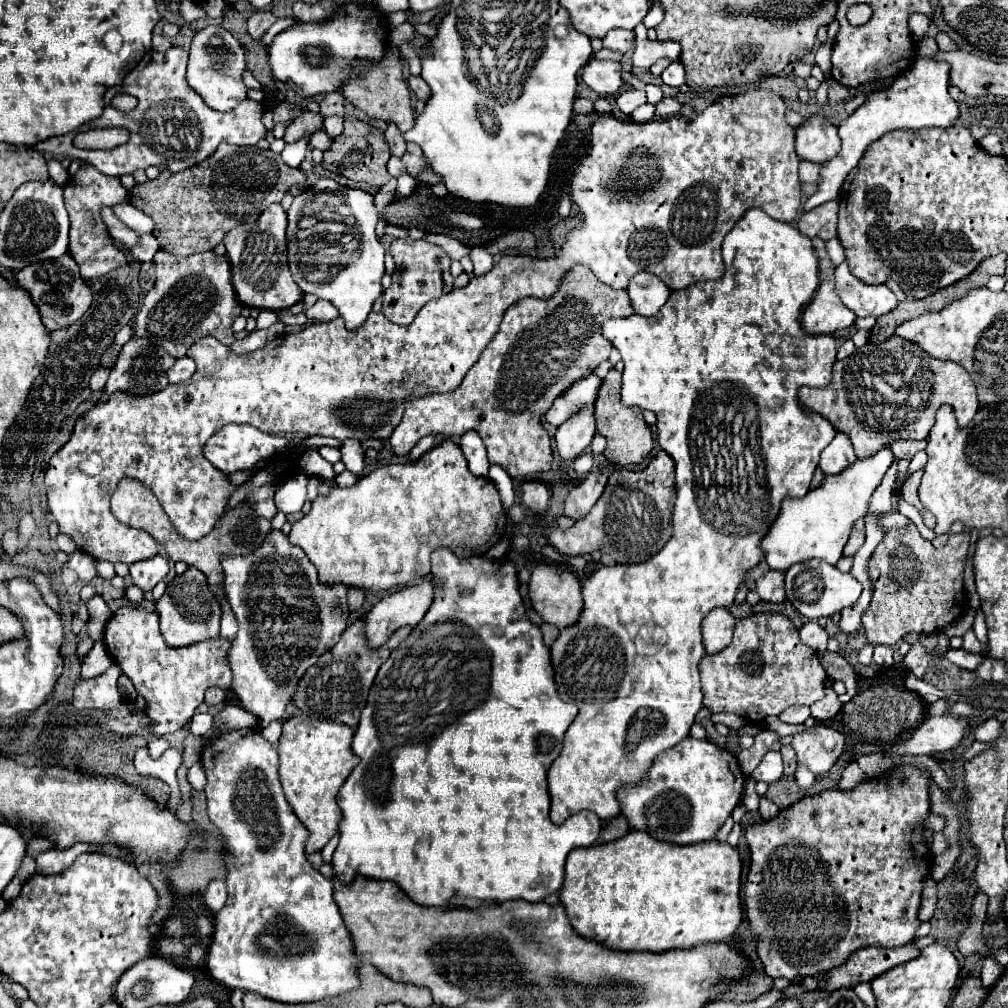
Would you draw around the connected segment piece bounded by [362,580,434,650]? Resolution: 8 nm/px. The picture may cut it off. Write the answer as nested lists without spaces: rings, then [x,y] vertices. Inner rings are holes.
[[[424,580],[422,584],[416,584],[416,586],[408,586],[408,588],[402,588],[402,590],[398,590],[398,592],[394,592],[394,594],[390,594],[390,596],[384,596],[378,604],[374,604],[372,606],[372,610],[370,612],[366,612],[364,614],[364,636],[366,636],[366,642],[368,642],[368,646],[370,648],[380,648],[380,646],[384,646],[384,642],[398,630],[398,628],[402,628],[402,626],[416,626],[422,618],[424,618],[424,614],[426,614],[426,610],[430,608],[430,604],[432,604],[432,598],[434,598],[434,582],[432,580]]]

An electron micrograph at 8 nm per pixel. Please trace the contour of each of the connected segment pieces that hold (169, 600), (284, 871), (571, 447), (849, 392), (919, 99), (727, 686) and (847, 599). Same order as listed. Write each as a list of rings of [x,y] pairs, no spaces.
[[[188,568],[182,576],[176,576],[168,584],[162,598],[156,600],[156,614],[160,616],[160,632],[166,640],[166,644],[172,648],[190,646],[190,644],[220,636],[222,608],[220,608],[218,600],[214,598],[214,594],[206,582],[206,576],[196,568]]]
[[[240,728],[240,730],[230,730],[228,734],[220,736],[218,740],[210,742],[204,752],[202,752],[202,764],[206,770],[206,778],[208,784],[204,788],[206,792],[206,800],[208,800],[208,818],[212,820],[212,824],[220,830],[222,838],[224,838],[224,864],[226,864],[226,886],[228,886],[228,900],[226,906],[216,914],[214,920],[214,938],[208,950],[208,970],[210,974],[222,982],[228,988],[244,988],[256,994],[264,994],[266,998],[272,998],[276,1002],[288,1002],[288,1004],[306,1004],[306,1002],[318,1002],[324,1000],[328,996],[340,996],[346,994],[350,990],[360,988],[360,980],[358,980],[358,968],[360,962],[356,962],[356,954],[354,954],[354,942],[352,936],[342,920],[342,914],[338,910],[338,904],[334,902],[332,894],[332,880],[324,878],[316,868],[312,868],[312,864],[306,860],[306,840],[308,840],[308,830],[306,826],[296,818],[294,810],[290,808],[290,804],[286,802],[286,796],[282,792],[282,786],[278,782],[278,752],[276,746],[272,746],[270,742],[266,742],[260,734],[260,730],[250,730],[250,728]]]
[[[582,406],[568,418],[568,422],[560,424],[556,430],[556,448],[562,460],[578,458],[596,436],[596,420],[594,406]]]
[[[898,336],[888,338],[882,344],[866,344],[862,348],[856,348],[856,352],[844,360],[838,360],[834,364],[832,382],[822,388],[800,388],[798,392],[800,402],[826,418],[834,430],[844,432],[854,446],[854,452],[858,458],[870,458],[876,454],[876,450],[890,446],[894,440],[924,440],[932,428],[936,410],[942,404],[948,404],[954,408],[958,426],[964,428],[978,412],[978,398],[976,398],[976,386],[970,380],[968,372],[958,366],[956,362],[942,362],[932,356],[926,356],[924,350],[918,350],[916,344],[902,340]]]
[[[918,58],[914,62],[912,70],[906,70],[890,86],[890,90],[870,94],[870,98],[854,114],[850,114],[846,120],[842,120],[838,126],[842,150],[834,160],[822,164],[822,172],[820,172],[822,182],[818,184],[818,192],[806,200],[804,212],[812,210],[828,200],[836,200],[848,172],[860,162],[866,148],[872,142],[876,142],[878,138],[882,138],[884,134],[888,134],[892,130],[902,130],[902,128],[918,130],[918,128],[930,128],[930,126],[942,126],[942,128],[952,126],[954,120],[958,118],[958,104],[948,94],[948,86],[950,86],[948,72],[950,72],[950,66],[946,62]]]
[[[752,614],[748,618],[736,620],[732,642],[716,654],[706,654],[700,660],[698,670],[702,678],[704,708],[712,712],[734,712],[746,718],[750,724],[760,724],[766,716],[778,716],[784,708],[792,704],[804,704],[804,706],[814,704],[816,700],[824,698],[824,690],[828,682],[818,652],[800,640],[794,624],[782,614]]]
[[[808,560],[802,564],[794,564],[786,570],[786,598],[790,604],[806,618],[818,620],[828,618],[836,612],[840,612],[846,606],[852,606],[862,594],[862,584],[846,572],[840,572],[836,566],[824,562],[824,560]]]

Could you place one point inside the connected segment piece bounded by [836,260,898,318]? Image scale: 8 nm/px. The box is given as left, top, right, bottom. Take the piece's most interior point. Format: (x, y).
(863, 300)

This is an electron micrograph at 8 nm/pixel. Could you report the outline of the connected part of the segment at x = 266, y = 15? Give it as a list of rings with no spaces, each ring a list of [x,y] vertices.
[[[260,10],[260,12],[254,12],[250,18],[248,18],[248,34],[254,38],[254,40],[260,40],[264,36],[264,32],[276,22],[276,16],[270,12],[270,10]]]

